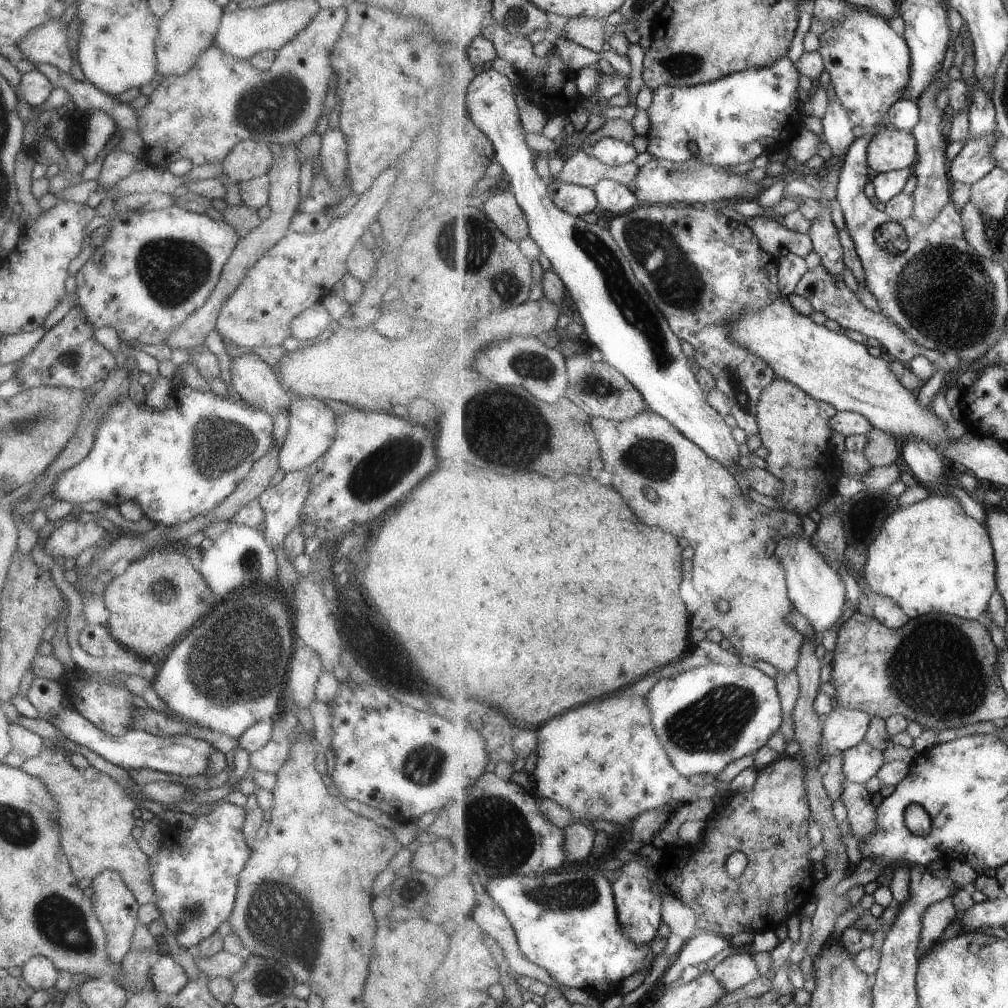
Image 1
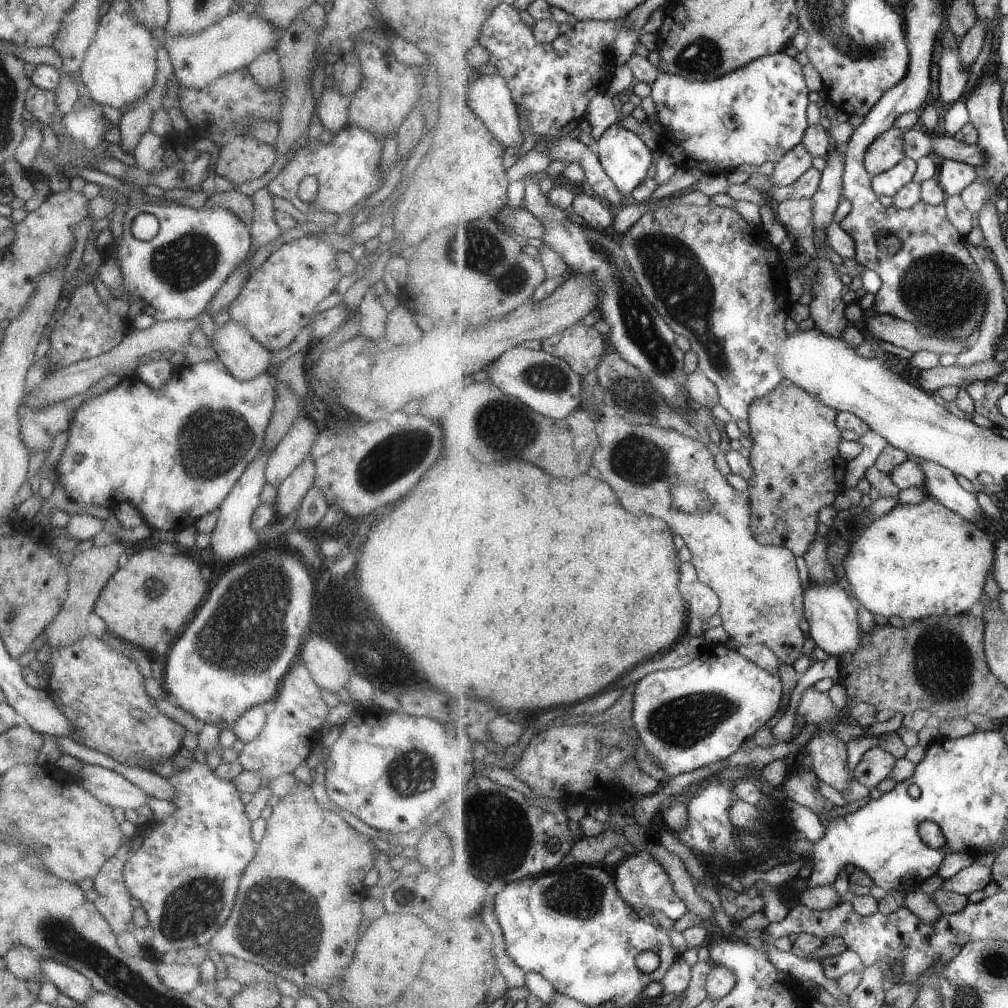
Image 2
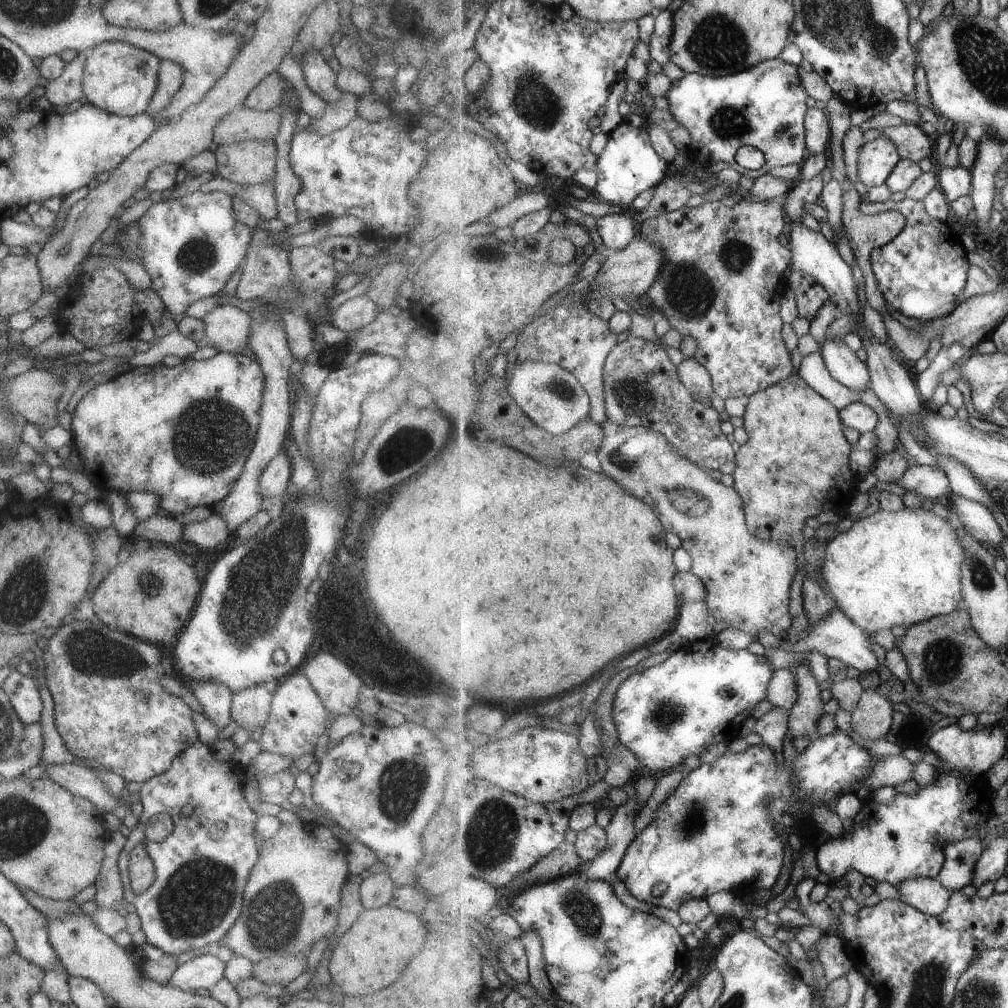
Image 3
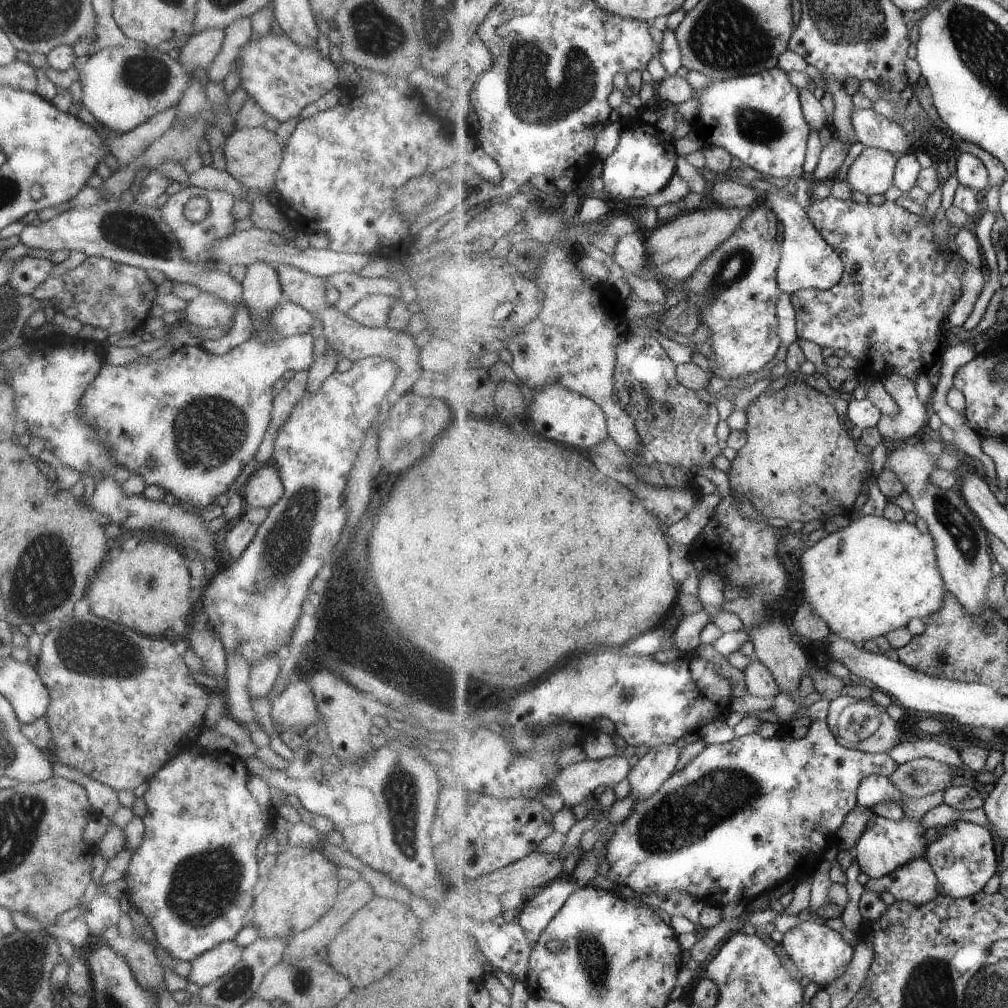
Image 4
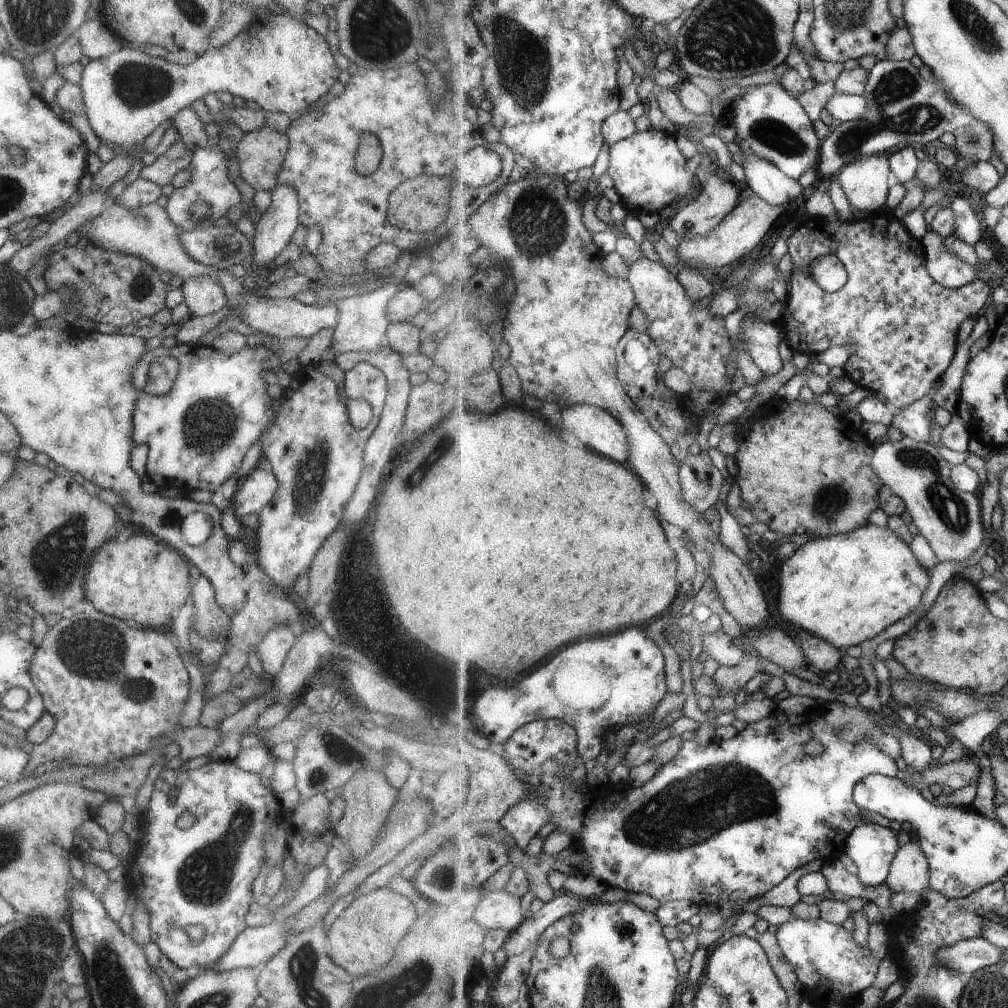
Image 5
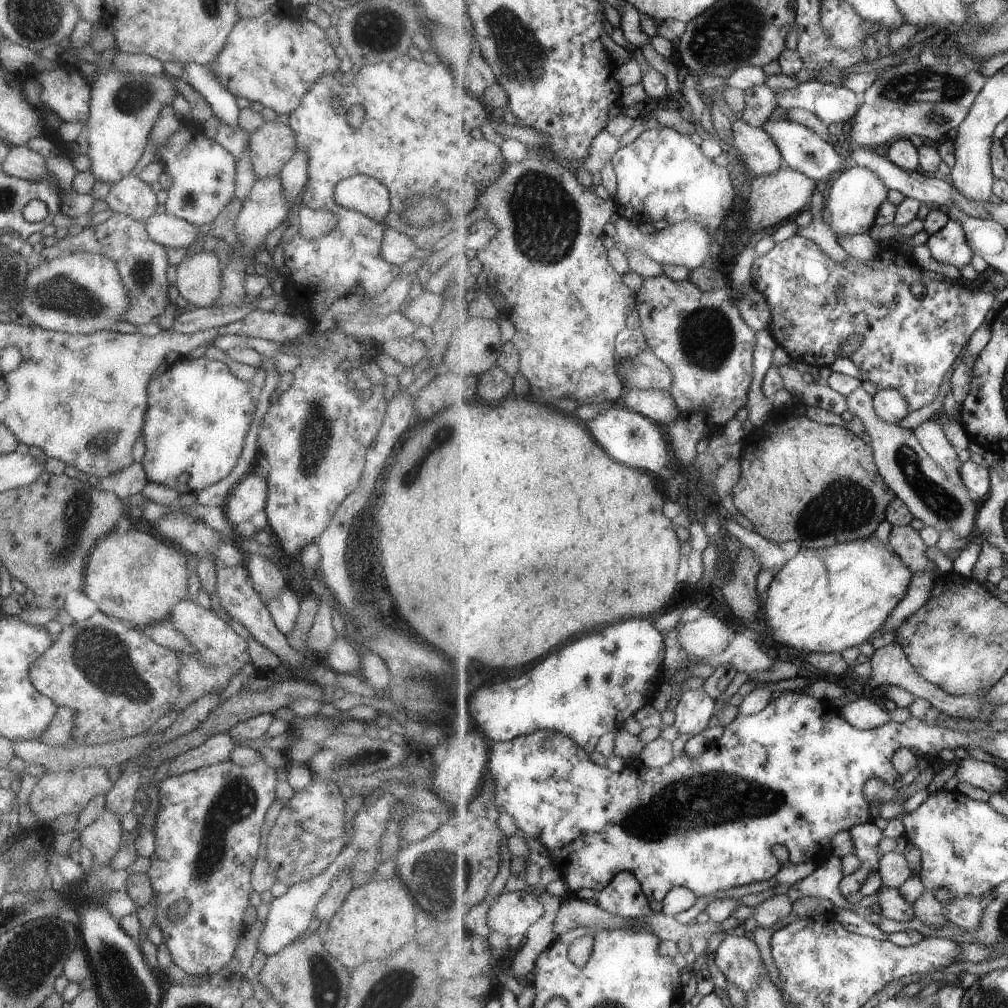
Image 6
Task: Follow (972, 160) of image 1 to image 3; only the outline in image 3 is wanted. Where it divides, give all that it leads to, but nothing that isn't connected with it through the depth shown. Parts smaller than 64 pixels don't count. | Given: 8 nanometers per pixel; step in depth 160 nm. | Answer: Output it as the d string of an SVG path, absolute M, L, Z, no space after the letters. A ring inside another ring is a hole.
M958 165L955 168L937 167L939 188L951 204L959 198L971 196L973 192L973 176L970 170Z

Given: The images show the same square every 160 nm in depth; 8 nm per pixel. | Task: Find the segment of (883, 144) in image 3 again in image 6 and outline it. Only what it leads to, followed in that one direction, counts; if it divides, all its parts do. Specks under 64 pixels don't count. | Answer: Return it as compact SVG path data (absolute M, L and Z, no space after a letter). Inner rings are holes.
M855 165L844 170L835 181L824 186L825 207L830 211L829 227L835 236L858 235L868 233L871 227L876 224L876 218L880 212L881 205L887 201L889 187L878 174L868 168Z

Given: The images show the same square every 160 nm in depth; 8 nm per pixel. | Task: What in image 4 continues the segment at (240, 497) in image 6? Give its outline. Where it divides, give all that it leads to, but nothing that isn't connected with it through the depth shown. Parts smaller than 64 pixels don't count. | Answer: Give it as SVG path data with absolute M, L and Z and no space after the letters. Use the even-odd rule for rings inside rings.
M269 463L261 464L256 472L240 485L243 509L269 509L283 493L275 467Z

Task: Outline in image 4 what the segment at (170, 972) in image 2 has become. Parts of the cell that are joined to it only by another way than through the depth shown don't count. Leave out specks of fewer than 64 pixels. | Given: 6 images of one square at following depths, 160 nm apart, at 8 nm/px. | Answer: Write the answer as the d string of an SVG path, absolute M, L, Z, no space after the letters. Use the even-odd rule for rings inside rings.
M233 939L212 946L189 962L191 968L189 968L186 981L200 988L209 985L226 974L232 968L233 963L237 962L241 953L242 948L239 948Z

